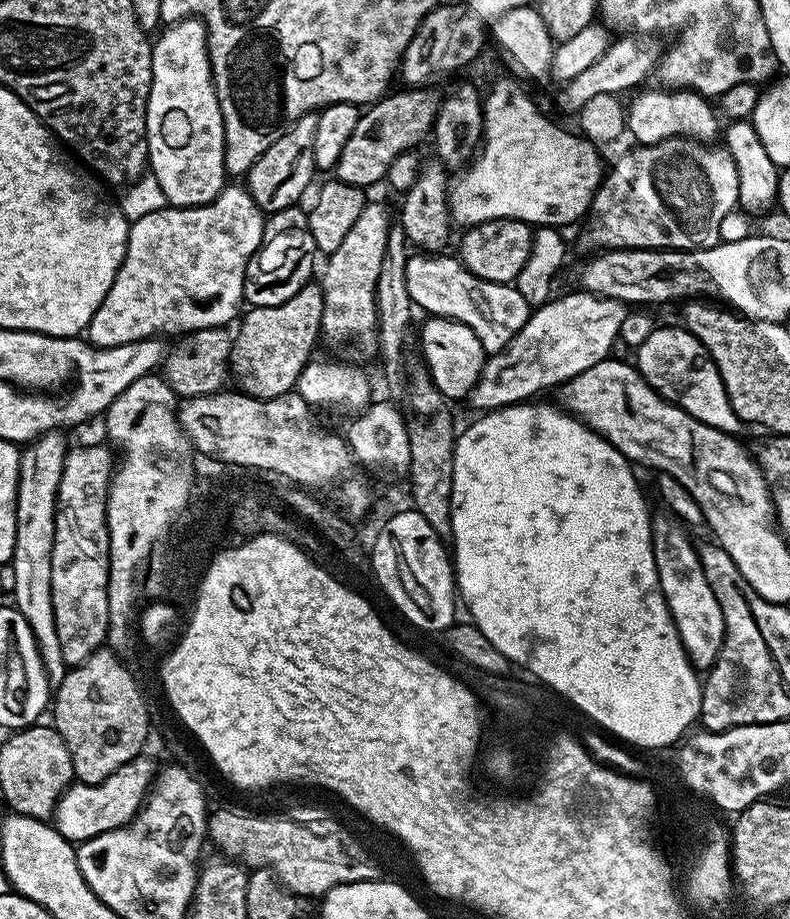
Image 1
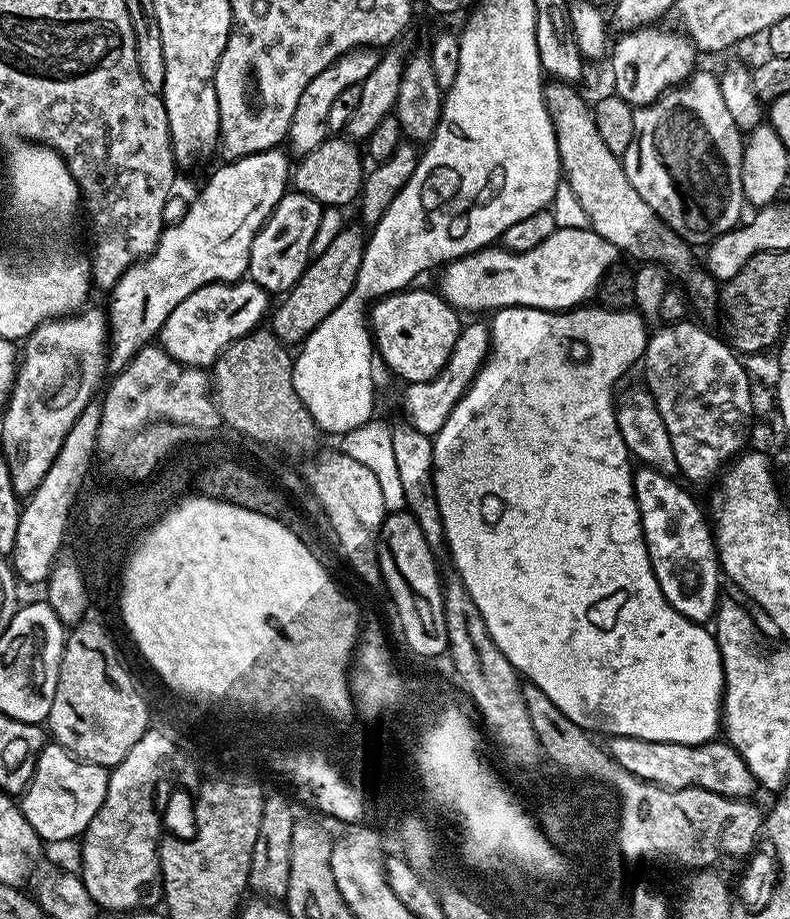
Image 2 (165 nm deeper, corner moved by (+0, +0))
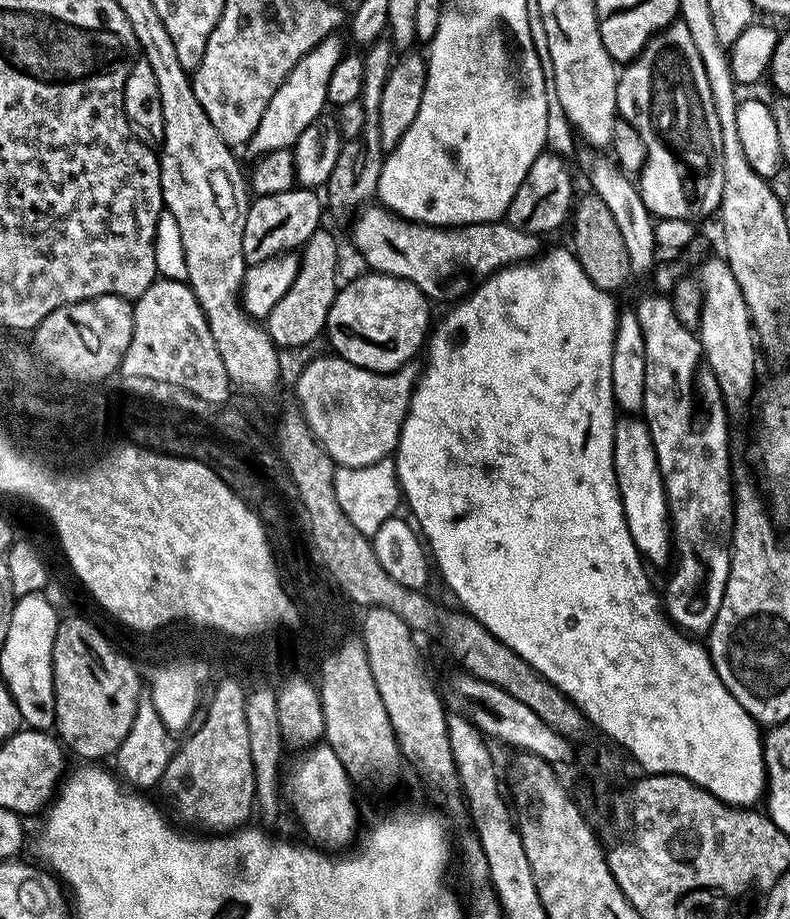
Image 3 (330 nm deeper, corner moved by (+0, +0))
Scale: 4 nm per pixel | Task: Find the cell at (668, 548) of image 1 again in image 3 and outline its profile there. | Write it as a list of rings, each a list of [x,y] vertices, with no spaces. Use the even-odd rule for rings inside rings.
[[[632,414],[617,419],[612,457],[618,478],[618,490],[626,522],[630,526],[630,538],[634,538],[634,546],[649,565],[664,564],[667,560],[669,563],[674,552],[674,541],[668,514],[668,496],[664,492],[664,479],[658,466],[654,442],[643,419]]]

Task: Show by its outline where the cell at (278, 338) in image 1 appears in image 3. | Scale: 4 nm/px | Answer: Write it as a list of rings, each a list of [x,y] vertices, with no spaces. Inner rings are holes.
[[[381,38],[363,53],[363,58],[364,89],[360,92],[358,104],[364,113],[364,125],[359,137],[343,141],[333,173],[326,183],[328,200],[336,208],[355,209],[357,206],[367,205],[371,201],[368,199],[377,195],[376,187],[386,155],[379,134],[379,102],[382,100],[384,82],[394,63],[394,49],[387,39]]]

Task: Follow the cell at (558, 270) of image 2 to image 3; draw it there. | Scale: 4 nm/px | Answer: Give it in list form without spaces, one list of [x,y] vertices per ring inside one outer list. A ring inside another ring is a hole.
[[[364,206],[355,213],[352,244],[373,272],[385,272],[406,278],[422,290],[429,301],[456,302],[469,291],[471,282],[487,280],[511,264],[523,264],[539,255],[541,237],[534,232],[518,230],[503,219],[485,224],[460,224],[457,228],[436,228],[405,220],[383,206]]]

